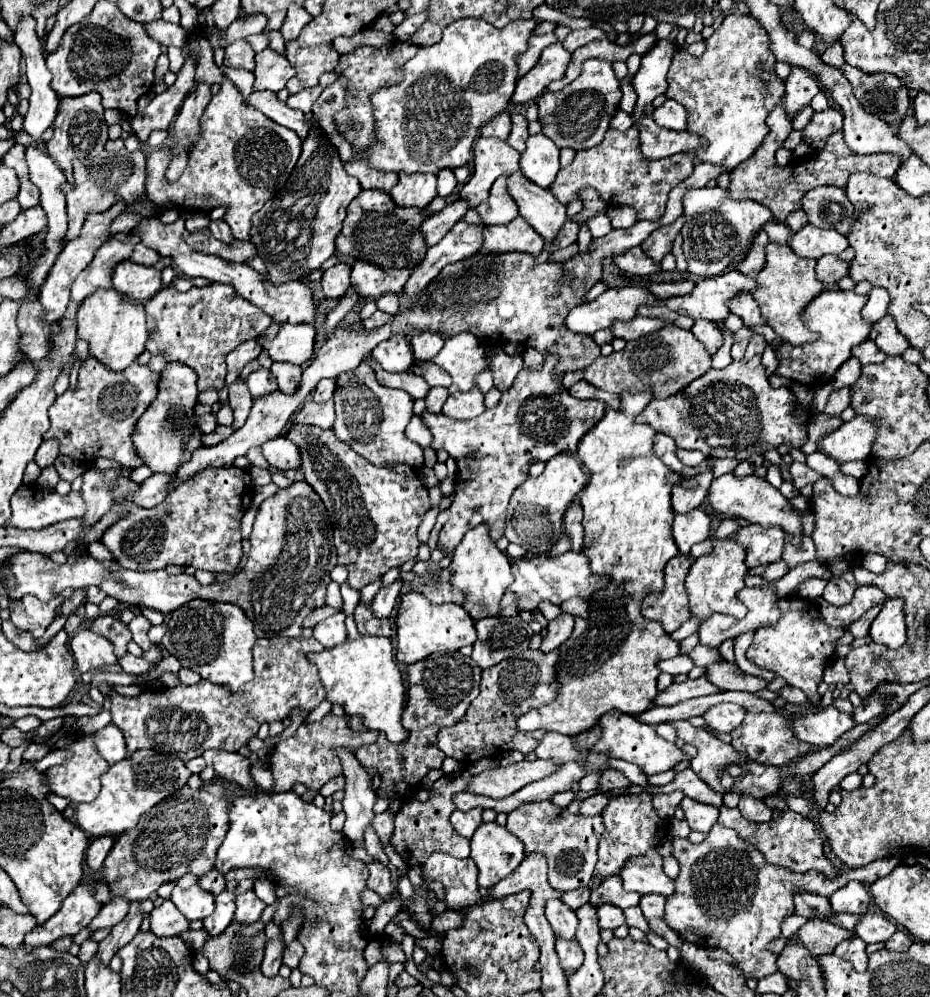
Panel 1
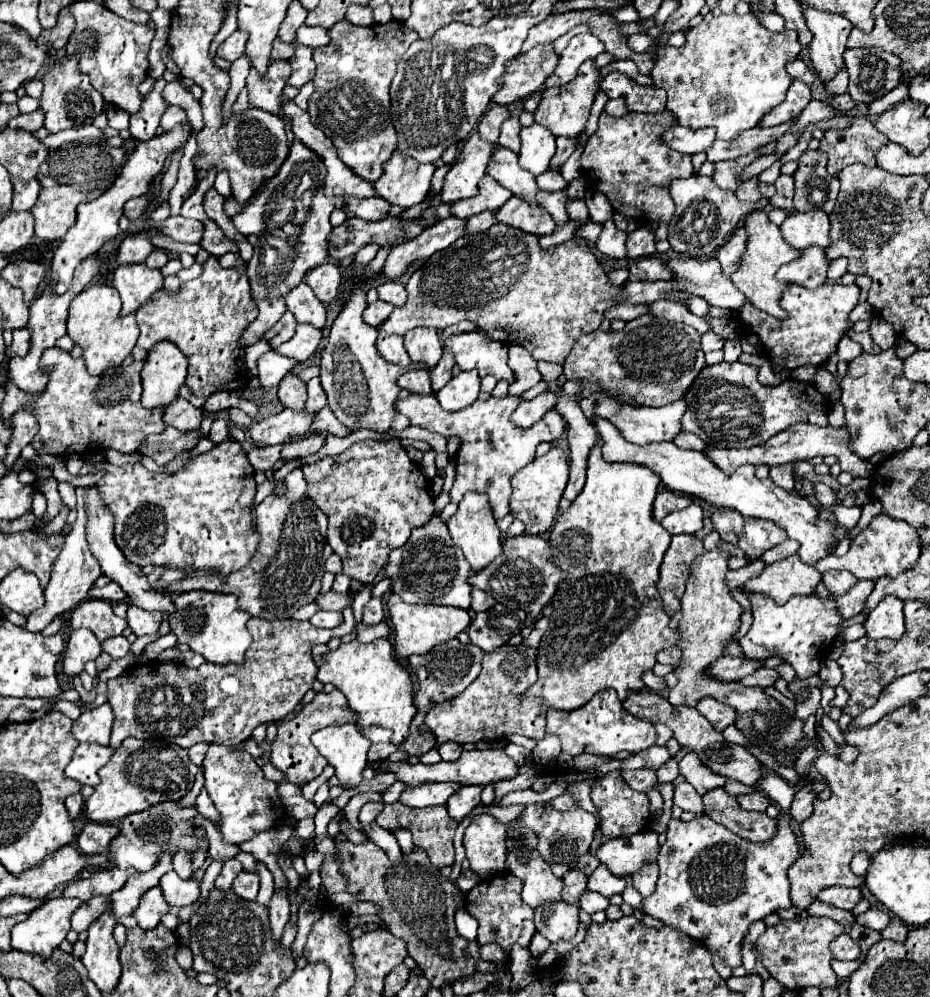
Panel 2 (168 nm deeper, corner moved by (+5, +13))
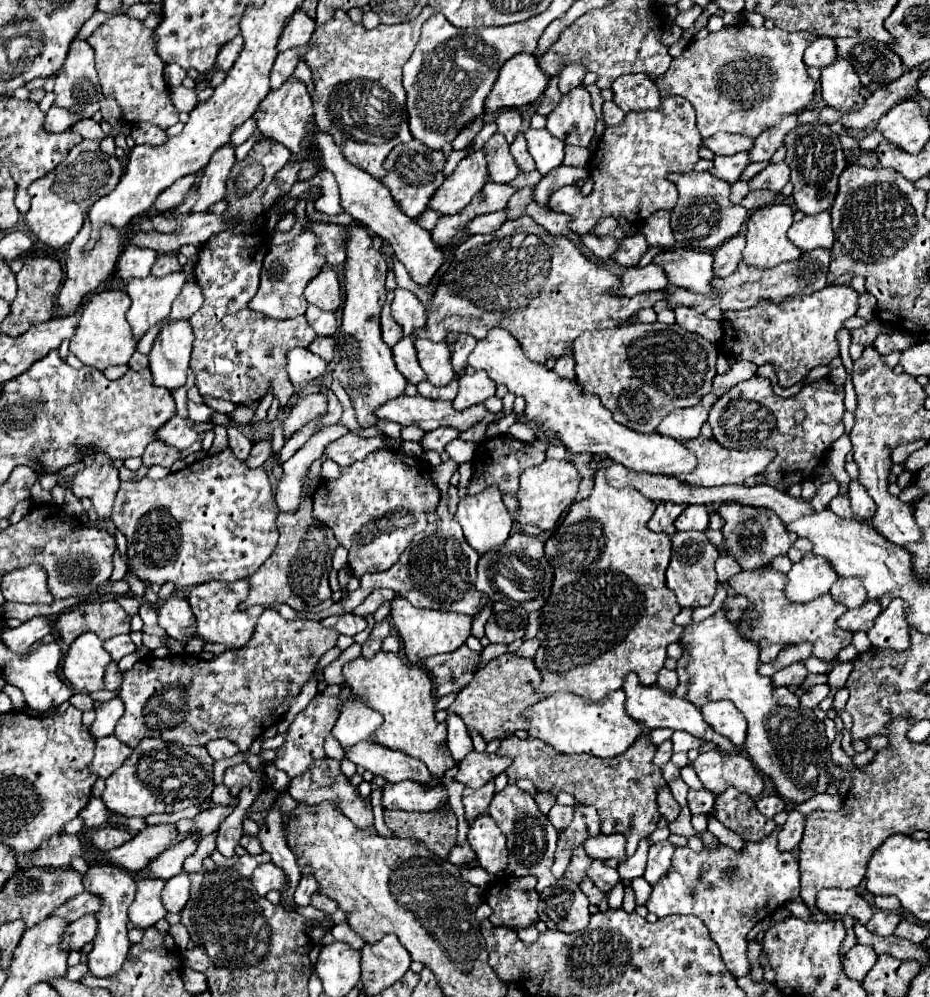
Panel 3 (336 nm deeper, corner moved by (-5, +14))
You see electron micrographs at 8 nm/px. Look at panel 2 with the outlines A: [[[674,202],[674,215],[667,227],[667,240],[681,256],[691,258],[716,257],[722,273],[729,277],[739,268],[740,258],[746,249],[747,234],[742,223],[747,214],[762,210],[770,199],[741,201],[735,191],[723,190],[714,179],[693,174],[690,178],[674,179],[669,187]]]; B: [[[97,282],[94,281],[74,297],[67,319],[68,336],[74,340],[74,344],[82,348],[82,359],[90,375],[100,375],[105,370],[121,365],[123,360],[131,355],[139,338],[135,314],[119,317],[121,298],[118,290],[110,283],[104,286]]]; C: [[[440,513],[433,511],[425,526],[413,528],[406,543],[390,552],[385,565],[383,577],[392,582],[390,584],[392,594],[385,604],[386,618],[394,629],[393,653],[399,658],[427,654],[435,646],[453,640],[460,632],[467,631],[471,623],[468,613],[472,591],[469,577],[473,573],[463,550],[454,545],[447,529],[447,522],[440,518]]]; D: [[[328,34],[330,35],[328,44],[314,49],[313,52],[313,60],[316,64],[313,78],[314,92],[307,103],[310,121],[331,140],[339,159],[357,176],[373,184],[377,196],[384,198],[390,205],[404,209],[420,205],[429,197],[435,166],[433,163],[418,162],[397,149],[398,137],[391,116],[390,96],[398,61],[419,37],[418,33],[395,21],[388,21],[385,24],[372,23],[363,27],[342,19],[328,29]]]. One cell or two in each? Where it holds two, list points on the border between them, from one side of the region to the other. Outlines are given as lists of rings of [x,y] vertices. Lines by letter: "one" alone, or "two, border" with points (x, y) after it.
A: two, border (741, 226), (727, 240), (714, 255)
B: one
C: two, border (392, 593), (396, 593), (408, 603), (449, 605), (460, 607), (467, 611)
D: two, border (396, 148), (382, 165), (381, 173), (373, 184)

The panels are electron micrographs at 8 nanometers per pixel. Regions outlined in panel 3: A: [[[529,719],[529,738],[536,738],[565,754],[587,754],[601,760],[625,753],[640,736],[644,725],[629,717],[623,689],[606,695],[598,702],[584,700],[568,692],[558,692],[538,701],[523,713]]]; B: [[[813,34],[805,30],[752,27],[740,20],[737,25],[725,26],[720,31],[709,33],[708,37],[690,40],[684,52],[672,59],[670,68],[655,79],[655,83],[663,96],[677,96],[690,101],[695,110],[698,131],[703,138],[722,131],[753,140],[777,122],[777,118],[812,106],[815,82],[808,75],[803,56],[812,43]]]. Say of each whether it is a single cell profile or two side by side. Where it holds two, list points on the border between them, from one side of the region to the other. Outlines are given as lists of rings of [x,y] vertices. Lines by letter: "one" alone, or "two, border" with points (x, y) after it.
A: one
B: one

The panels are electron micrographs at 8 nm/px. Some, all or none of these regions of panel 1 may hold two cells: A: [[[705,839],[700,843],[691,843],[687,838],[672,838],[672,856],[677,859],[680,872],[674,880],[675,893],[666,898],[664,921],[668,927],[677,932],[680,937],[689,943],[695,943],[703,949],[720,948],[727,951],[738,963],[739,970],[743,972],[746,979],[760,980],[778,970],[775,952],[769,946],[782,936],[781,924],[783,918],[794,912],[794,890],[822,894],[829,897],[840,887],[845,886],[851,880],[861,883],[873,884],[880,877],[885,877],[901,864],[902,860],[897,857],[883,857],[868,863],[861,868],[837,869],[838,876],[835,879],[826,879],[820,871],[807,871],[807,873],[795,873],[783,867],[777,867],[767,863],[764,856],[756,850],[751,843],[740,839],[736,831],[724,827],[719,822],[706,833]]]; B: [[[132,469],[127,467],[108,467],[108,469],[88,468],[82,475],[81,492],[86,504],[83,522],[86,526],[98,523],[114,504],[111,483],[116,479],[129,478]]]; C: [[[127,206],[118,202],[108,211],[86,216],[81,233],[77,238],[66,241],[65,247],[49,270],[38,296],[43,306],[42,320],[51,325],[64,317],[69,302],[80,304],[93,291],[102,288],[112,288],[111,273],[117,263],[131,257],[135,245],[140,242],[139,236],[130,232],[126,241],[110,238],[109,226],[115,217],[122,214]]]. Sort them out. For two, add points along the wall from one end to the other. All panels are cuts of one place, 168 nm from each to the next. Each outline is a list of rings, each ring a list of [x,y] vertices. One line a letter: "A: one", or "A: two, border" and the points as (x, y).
A: one
B: one
C: two, border (109, 237), (94, 252), (90, 261), (71, 283), (69, 291), (70, 301)

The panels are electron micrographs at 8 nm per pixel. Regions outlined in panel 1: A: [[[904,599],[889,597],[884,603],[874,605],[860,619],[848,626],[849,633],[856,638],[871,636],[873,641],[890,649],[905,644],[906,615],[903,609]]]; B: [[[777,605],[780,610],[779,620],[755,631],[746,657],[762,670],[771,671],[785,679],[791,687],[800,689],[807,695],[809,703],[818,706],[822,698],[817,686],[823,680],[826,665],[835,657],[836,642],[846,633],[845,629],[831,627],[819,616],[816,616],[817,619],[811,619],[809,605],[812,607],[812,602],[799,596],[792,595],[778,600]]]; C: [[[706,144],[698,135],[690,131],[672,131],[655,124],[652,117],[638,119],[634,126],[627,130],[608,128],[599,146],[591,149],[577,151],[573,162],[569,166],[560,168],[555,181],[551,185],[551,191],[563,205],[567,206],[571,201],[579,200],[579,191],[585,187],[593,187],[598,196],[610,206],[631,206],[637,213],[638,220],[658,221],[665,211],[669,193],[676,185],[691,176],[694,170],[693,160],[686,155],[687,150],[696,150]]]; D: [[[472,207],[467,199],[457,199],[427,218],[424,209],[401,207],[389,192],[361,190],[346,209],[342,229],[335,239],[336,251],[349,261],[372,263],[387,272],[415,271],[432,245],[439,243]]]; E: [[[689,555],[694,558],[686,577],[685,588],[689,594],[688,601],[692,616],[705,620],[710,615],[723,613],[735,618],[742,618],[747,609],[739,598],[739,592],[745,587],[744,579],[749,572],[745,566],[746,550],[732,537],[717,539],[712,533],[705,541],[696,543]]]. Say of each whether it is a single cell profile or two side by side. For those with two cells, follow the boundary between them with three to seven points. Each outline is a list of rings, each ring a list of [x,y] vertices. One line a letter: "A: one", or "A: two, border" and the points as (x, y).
A: two, border (882, 604), (869, 626), (868, 634)
B: one
C: two, border (634, 125), (639, 134), (639, 148), (646, 158), (656, 159), (678, 152), (685, 152)
D: two, border (427, 219), (421, 224), (421, 230), (424, 235), (424, 241), (429, 247)
E: two, border (712, 535), (710, 537), (710, 544), (712, 546), (710, 551), (694, 559)

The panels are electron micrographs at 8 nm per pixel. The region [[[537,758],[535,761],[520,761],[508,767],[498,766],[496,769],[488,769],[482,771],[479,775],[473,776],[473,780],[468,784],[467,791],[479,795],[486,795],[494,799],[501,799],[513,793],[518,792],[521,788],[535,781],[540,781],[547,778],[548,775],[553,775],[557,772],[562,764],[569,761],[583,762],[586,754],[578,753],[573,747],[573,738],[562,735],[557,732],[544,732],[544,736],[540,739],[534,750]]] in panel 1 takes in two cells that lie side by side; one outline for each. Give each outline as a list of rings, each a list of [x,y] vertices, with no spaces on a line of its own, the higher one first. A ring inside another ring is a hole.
[[[544,732],[534,750],[537,758],[553,759],[558,764],[569,761],[583,762],[586,754],[578,753],[573,747],[573,738],[557,732]]]
[[[536,758],[535,761],[523,760],[508,767],[498,766],[496,769],[488,769],[473,776],[473,780],[468,784],[466,790],[501,799],[518,792],[527,784],[553,775],[560,767],[562,764],[545,758]]]

